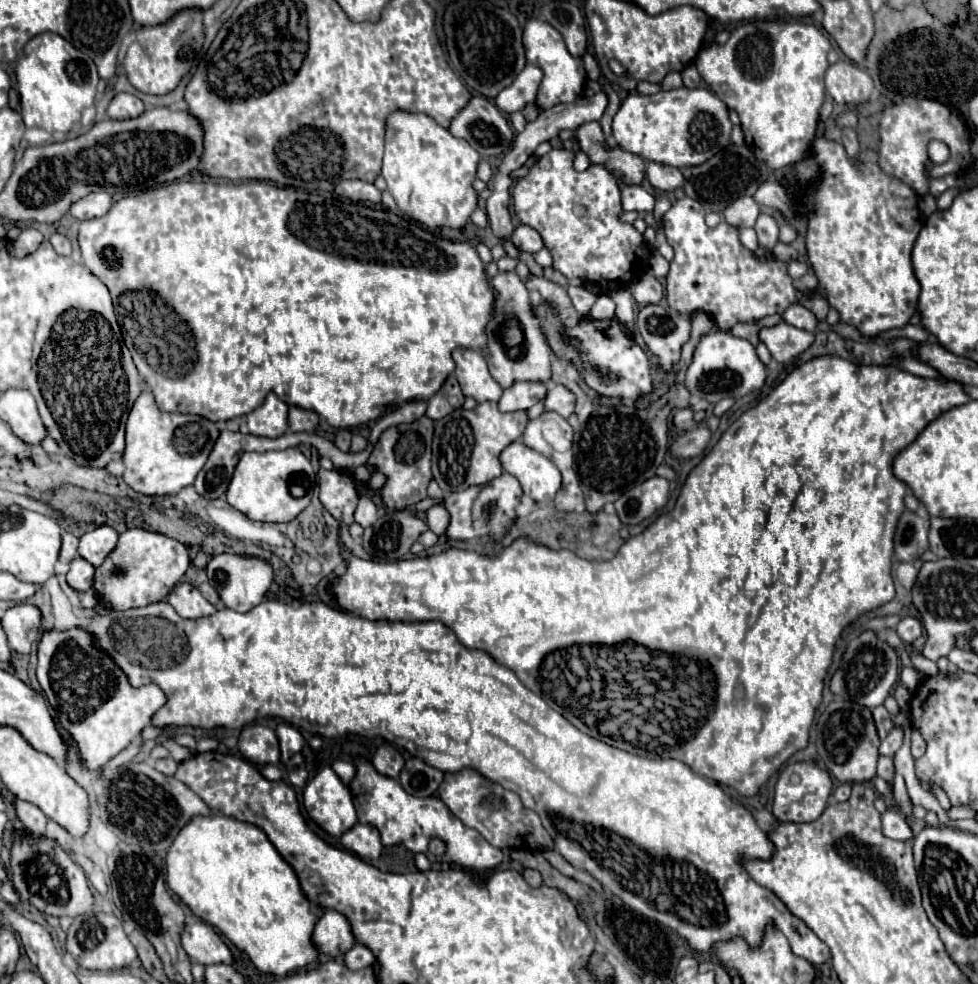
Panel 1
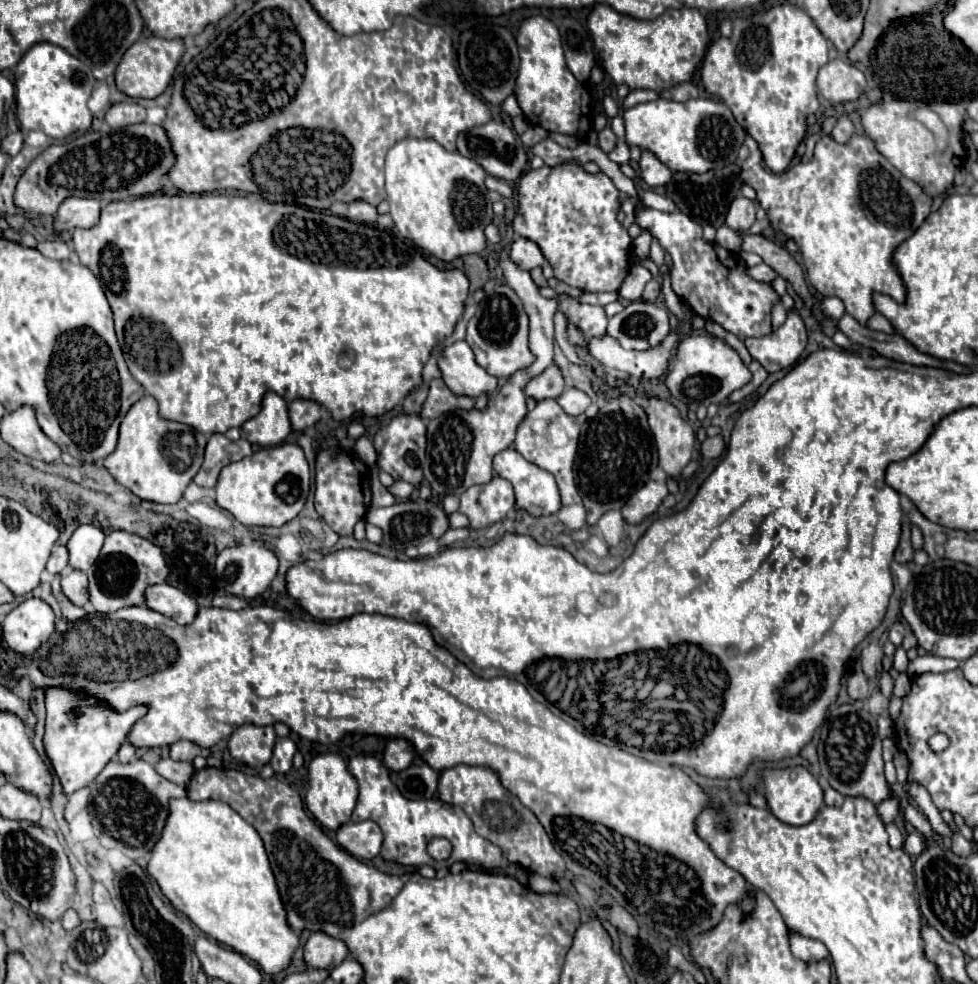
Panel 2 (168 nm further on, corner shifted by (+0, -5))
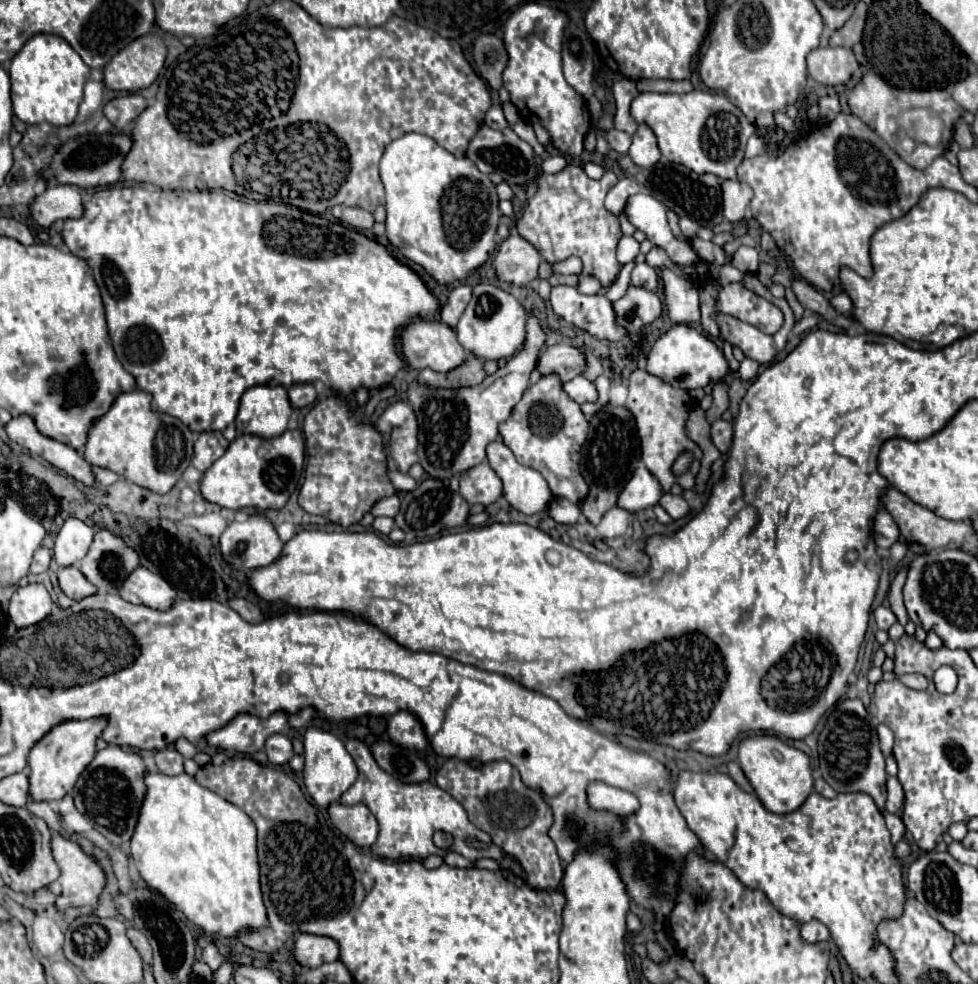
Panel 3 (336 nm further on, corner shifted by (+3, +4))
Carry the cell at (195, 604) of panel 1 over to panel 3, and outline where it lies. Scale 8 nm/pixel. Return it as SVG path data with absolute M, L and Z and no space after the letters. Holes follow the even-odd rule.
M136 567L120 585L118 595L128 603L152 609L168 609L176 601L176 591L166 583L166 579L146 567Z

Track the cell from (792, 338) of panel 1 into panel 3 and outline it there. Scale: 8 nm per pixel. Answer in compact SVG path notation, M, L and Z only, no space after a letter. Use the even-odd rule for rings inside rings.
M744 273L742 283L744 283L746 287L752 287L752 291L756 291L758 295L766 297L768 301L772 301L776 307L780 307L780 309L782 309L782 313L784 313L784 325L782 325L782 329L780 329L778 333L774 333L774 335L766 335L766 333L762 333L760 329L756 329L756 327L752 327L752 325L748 325L748 323L742 323L740 319L730 317L730 315L720 313L720 311L716 311L714 321L716 321L716 323L718 323L718 327L720 327L720 339L722 339L722 341L728 341L730 345L740 347L740 349L742 349L742 353L744 353L746 357L750 357L750 359L758 361L760 365L766 365L766 363L770 363L770 361L776 357L776 353L778 353L778 351L782 351L782 349L784 349L786 339L788 339L788 333L790 333L790 329L794 327L794 313L792 313L792 309L788 307L786 299L776 299L774 295L770 295L770 291L768 291L768 289L766 289L760 281L758 281L756 273Z

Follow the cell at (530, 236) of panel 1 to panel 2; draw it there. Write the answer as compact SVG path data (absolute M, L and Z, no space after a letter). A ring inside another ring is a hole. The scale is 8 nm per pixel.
M517 238L517 240L511 244L509 256L511 256L513 262L517 262L523 270L531 270L531 268L537 268L537 266L543 266L543 264L545 264L545 256L543 256L541 248L539 248L533 240L529 240L529 238Z

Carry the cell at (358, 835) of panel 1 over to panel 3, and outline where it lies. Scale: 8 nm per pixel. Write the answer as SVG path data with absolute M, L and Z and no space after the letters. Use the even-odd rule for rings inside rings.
M332 803L328 807L332 825L346 835L354 845L362 849L370 849L378 837L378 821L370 813L370 809L364 803L356 805L342 805Z

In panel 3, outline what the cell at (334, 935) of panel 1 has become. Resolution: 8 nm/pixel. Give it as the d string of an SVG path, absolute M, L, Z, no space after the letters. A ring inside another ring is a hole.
M300 933L294 943L294 959L302 967L318 967L322 963L330 963L338 959L338 943L330 937Z

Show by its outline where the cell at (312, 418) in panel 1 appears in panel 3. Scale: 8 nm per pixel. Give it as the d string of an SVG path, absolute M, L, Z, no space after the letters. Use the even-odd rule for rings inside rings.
M312 383L290 385L288 387L288 397L290 397L292 407L302 409L302 407L308 407L308 405L312 405L316 401L316 389L314 389Z

